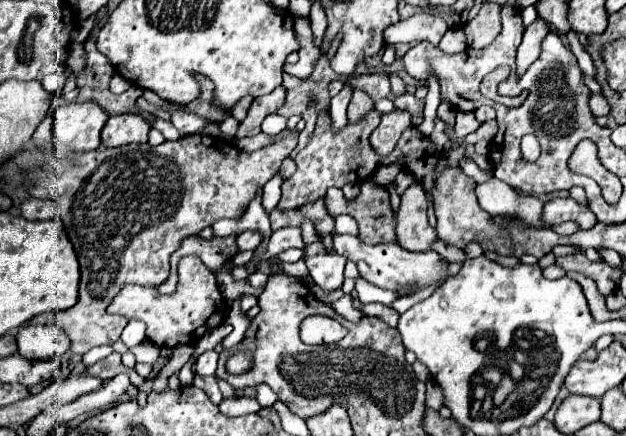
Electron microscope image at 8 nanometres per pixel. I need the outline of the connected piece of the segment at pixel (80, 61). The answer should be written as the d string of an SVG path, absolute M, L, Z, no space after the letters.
M81 43L73 45L73 51L71 51L69 59L67 59L67 65L71 67L73 73L79 73L81 67L85 67L85 49L83 49Z

